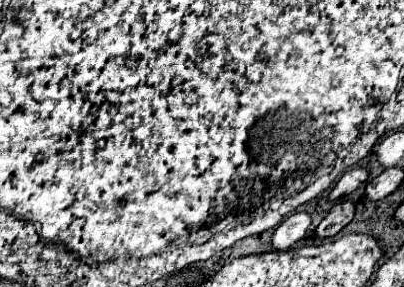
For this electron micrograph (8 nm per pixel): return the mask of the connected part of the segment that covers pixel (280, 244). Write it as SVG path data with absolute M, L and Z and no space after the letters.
M305 211L293 213L289 217L285 217L279 227L275 229L273 235L273 247L279 251L289 249L291 245L295 245L299 239L303 239L307 235L307 229L311 225L311 215Z

